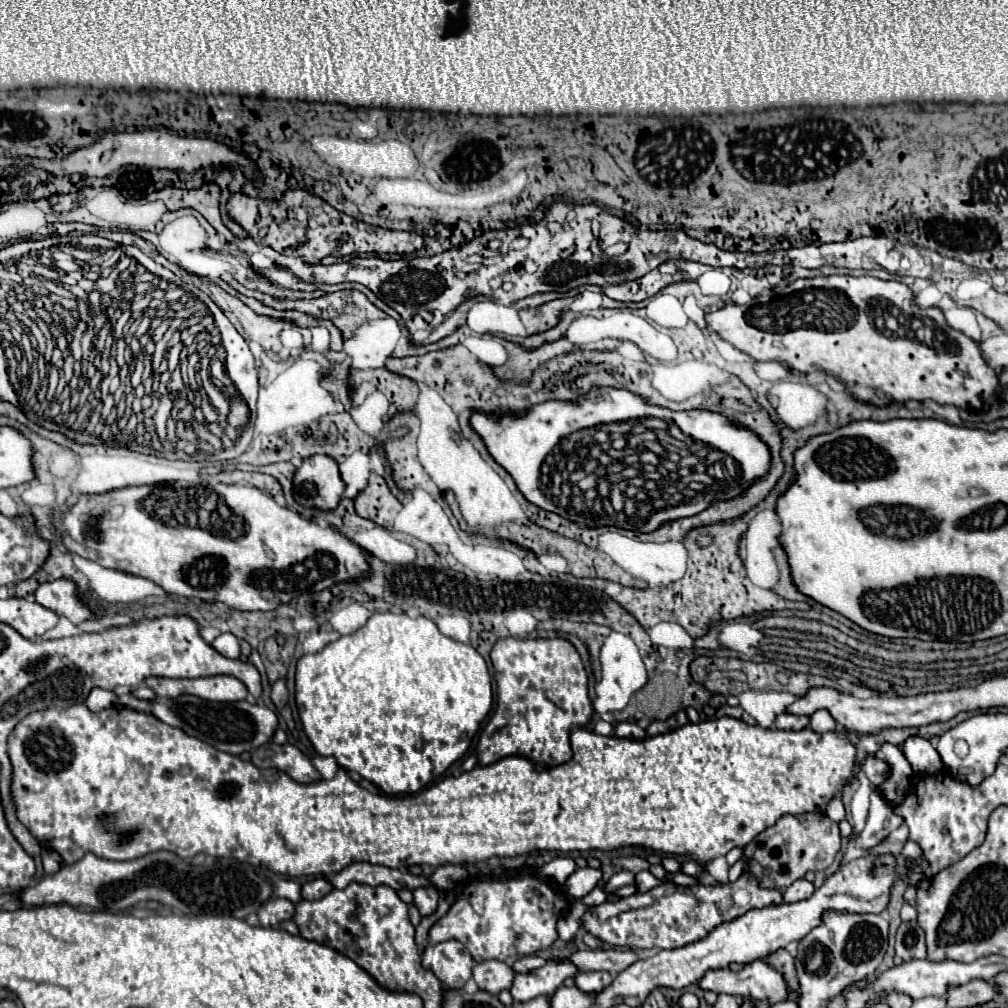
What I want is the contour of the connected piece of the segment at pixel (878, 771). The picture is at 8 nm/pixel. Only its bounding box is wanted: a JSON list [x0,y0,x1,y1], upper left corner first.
[861,757,889,787]

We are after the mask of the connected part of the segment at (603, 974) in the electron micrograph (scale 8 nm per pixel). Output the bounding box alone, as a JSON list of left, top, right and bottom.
[575,971,613,995]

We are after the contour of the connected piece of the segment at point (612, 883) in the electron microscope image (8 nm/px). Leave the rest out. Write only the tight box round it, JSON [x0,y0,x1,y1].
[605,871,635,891]

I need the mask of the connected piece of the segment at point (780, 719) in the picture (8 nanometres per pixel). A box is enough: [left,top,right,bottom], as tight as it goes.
[775,713,809,731]

